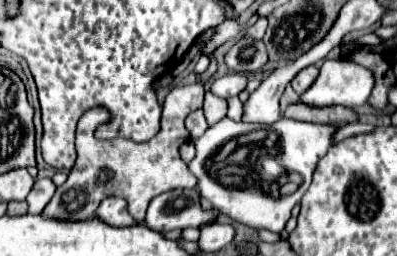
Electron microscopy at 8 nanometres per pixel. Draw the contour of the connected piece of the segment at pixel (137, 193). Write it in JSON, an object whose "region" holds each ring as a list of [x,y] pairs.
{"region":[[[229,19],[215,29],[211,43],[205,41],[205,45],[199,47],[201,55],[207,55],[211,61],[209,69],[201,73],[199,83],[187,85],[187,87],[173,87],[169,91],[169,95],[165,97],[165,103],[163,103],[161,129],[147,143],[135,143],[131,139],[111,139],[111,141],[95,139],[93,131],[97,129],[97,125],[107,123],[107,109],[103,109],[103,107],[89,109],[89,113],[85,113],[79,119],[79,127],[77,127],[77,163],[71,169],[67,181],[61,187],[57,187],[55,197],[51,199],[51,203],[47,205],[43,215],[55,217],[55,219],[81,221],[81,219],[93,217],[99,203],[105,197],[117,195],[117,197],[127,199],[131,217],[137,223],[143,223],[147,207],[149,207],[153,197],[157,197],[165,191],[171,191],[171,189],[179,189],[179,187],[195,187],[197,177],[189,171],[187,163],[183,163],[183,159],[179,157],[179,147],[189,139],[189,131],[185,129],[185,117],[189,113],[201,109],[201,105],[203,105],[203,93],[205,93],[203,85],[217,71],[215,49],[219,45],[223,45],[227,39],[235,37],[239,31],[241,31],[241,27],[237,25],[237,21]]]}

